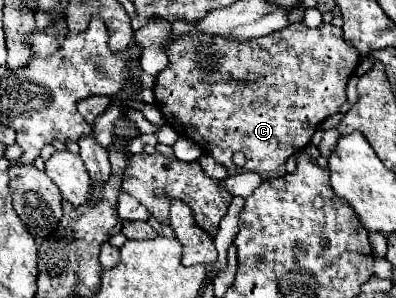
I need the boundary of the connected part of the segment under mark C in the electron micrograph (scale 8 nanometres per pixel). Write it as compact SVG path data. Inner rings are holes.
M296 23L250 41L224 41L224 37L192 33L192 37L176 37L176 41L170 41L166 55L168 65L156 75L154 95L168 125L180 133L196 131L198 135L192 139L202 147L210 145L210 149L204 151L226 165L228 175L256 171L262 179L286 175L286 171L282 171L286 159L310 143L314 131L326 117L338 113L340 105L346 103L346 83L360 61L356 49L344 41L342 29L332 23L322 23L316 29ZM236 151L246 155L244 167L234 165L232 155Z

